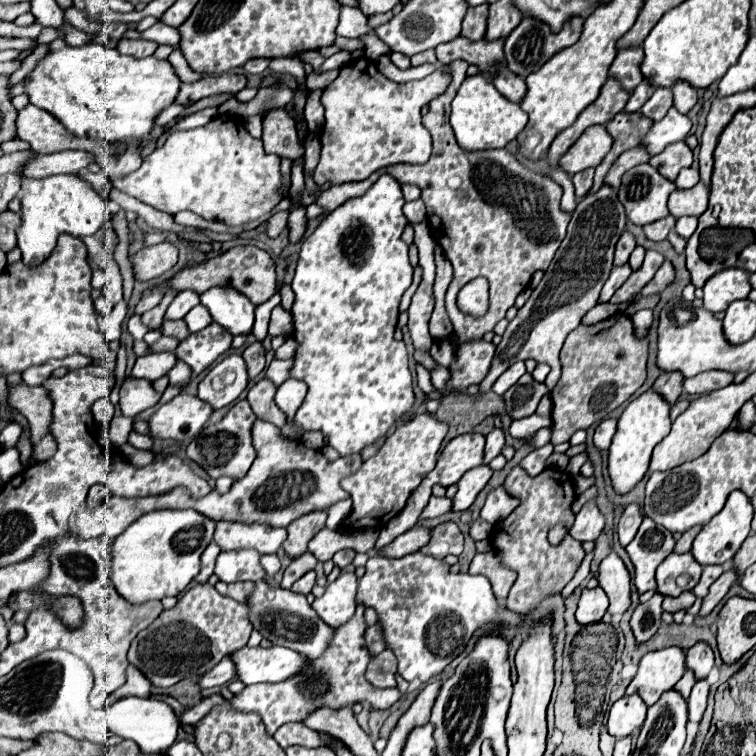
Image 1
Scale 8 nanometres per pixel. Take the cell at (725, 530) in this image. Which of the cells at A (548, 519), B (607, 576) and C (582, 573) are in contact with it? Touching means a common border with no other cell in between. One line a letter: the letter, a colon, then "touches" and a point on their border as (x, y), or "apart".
A: apart
B: apart
C: apart

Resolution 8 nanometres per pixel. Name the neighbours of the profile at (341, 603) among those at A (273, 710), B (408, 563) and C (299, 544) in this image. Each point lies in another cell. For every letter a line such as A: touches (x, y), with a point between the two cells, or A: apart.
A: touches (348, 619)
B: touches (355, 593)
C: apart

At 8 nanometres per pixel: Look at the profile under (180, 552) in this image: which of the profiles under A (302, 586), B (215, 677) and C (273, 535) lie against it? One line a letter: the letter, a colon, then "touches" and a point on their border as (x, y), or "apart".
A: apart
B: apart
C: touches (214, 531)

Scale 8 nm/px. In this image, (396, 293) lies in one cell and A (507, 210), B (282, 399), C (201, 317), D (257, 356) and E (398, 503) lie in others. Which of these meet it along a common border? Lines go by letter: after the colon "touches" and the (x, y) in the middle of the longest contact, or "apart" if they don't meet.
A: touches (366, 191)
B: touches (303, 398)
C: apart
D: apart
E: touches (394, 427)

